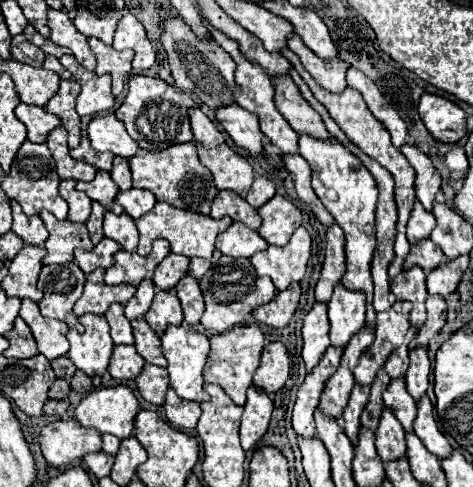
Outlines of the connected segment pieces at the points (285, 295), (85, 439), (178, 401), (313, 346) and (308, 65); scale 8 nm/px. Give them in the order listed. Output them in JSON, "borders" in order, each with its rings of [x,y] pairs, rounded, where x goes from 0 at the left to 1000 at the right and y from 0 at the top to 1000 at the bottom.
{"borders":[[[[622,579],[613,583],[613,591],[588,600],[567,624],[537,632],[533,649],[562,669],[600,674],[613,661],[617,645],[626,641],[630,616],[634,616],[634,583]]],[[[118,862],[85,887],[85,920],[106,957],[144,957],[178,932],[211,928],[216,899],[199,879],[173,875],[165,862]]],[[[355,797],[347,846],[351,846],[351,858],[364,875],[406,883],[406,879],[414,879],[419,858],[423,858],[423,830],[385,821],[385,817],[376,817],[376,809],[364,797]]],[[[664,620],[664,628],[643,649],[643,669],[638,669],[638,698],[643,698],[638,735],[651,764],[655,756],[664,756],[664,747],[672,747],[672,735],[681,735],[681,723],[689,723],[689,715],[698,710],[693,678],[698,661],[689,649],[689,624]]],[[[622,70],[605,82],[605,94],[622,111],[630,111],[643,140],[660,152],[660,160],[681,181],[689,181],[698,189],[723,189],[723,181],[732,181],[732,140],[736,140],[732,127],[723,127],[719,119],[702,119],[702,123],[672,119],[655,99],[643,94],[638,78],[622,74]]]]}

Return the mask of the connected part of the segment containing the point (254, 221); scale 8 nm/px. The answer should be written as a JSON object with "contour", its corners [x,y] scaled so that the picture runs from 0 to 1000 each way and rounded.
{"contour":[[[461,394],[452,415],[448,415],[448,448],[469,448],[469,444],[486,444],[490,452],[507,452],[520,464],[529,464],[533,472],[550,468],[550,439],[516,411],[507,407],[499,394]]]}

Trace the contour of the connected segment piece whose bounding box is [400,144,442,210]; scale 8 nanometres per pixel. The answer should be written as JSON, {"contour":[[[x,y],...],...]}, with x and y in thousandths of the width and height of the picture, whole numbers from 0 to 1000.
{"contour":[[[854,296],[846,304],[846,312],[863,324],[871,345],[879,349],[879,407],[892,415],[892,423],[901,431],[913,431],[918,402],[922,402],[922,394],[930,390],[930,378],[934,378],[930,357],[922,353],[913,329],[884,300]]]}

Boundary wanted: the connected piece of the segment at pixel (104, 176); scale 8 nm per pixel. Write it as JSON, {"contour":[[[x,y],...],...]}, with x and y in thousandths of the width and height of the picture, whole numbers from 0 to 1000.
{"contour":[[[207,349],[207,353],[203,353],[203,366],[199,366],[195,374],[165,374],[161,386],[173,390],[173,394],[182,394],[195,411],[211,415],[224,431],[233,431],[233,435],[241,435],[241,439],[258,439],[258,435],[262,435],[258,423],[245,419],[245,411],[241,411],[254,390],[249,390],[249,382],[237,374],[237,366],[233,366],[228,353]]]}

